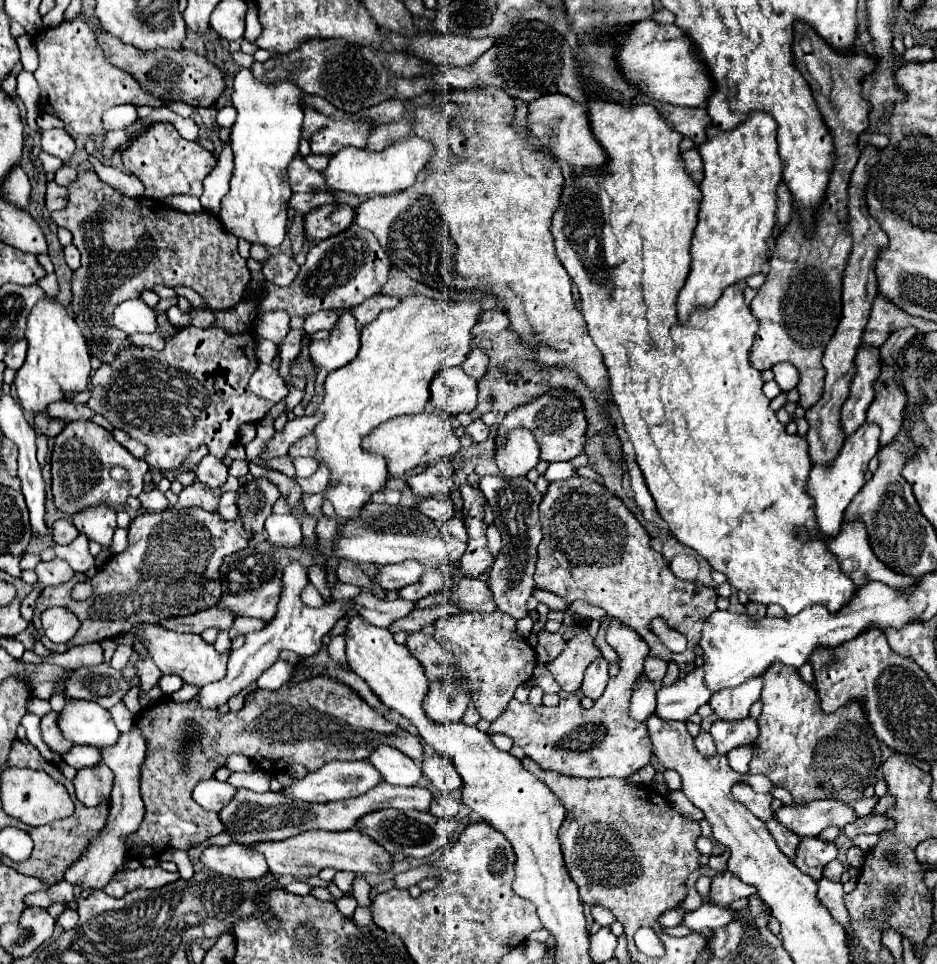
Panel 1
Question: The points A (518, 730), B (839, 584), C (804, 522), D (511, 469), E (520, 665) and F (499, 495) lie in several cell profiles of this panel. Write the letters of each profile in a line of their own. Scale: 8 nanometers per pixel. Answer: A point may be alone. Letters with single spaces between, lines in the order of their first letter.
A
B C
D
E
F

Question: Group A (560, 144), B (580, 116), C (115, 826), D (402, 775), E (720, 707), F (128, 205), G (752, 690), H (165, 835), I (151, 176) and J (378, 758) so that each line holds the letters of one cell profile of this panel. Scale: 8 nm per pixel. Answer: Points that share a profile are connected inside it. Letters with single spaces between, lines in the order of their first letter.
A B
C
D J
E G
F
H
I

